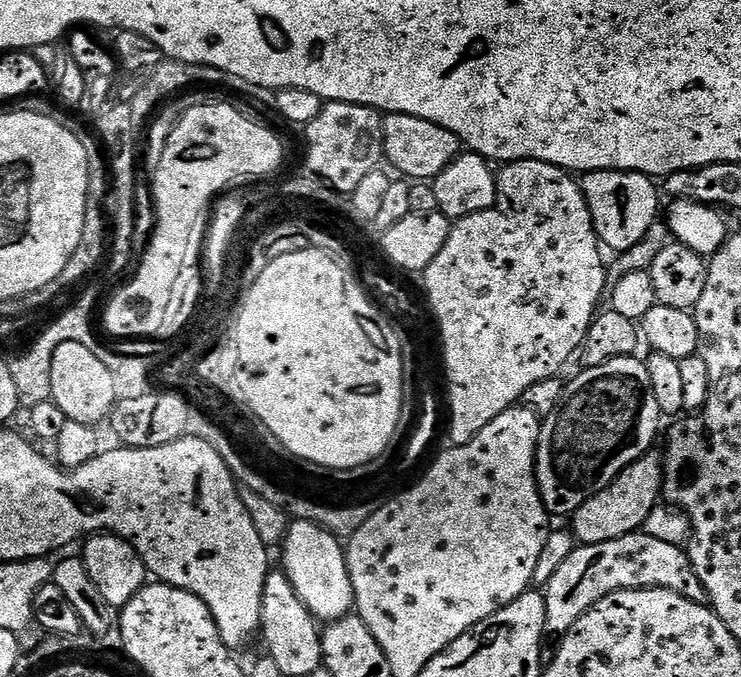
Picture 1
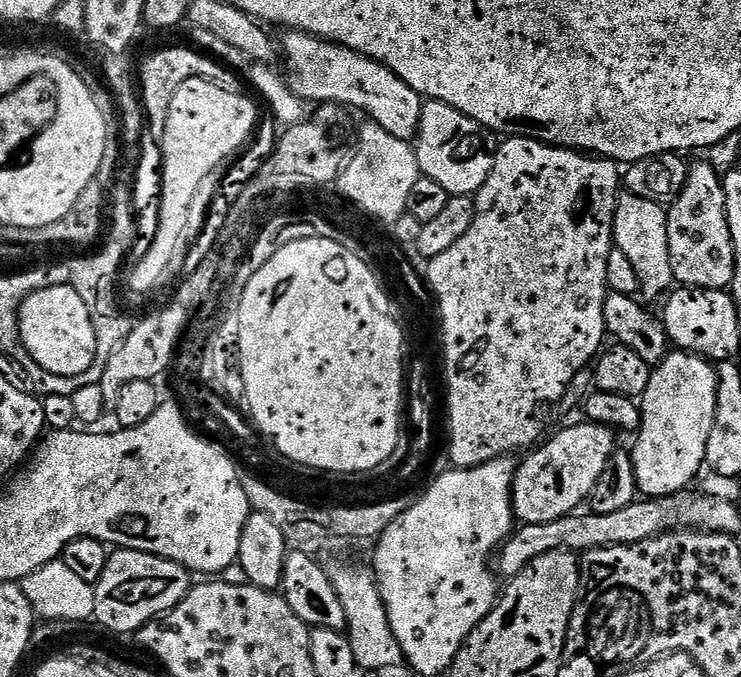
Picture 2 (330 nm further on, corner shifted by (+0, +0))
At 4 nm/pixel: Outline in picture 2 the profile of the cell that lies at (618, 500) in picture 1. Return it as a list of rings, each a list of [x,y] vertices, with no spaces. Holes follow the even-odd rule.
[[[679,350],[669,351],[668,356],[661,364],[655,365],[650,378],[650,386],[646,386],[643,396],[638,400],[640,406],[640,431],[635,433],[636,445],[630,448],[630,455],[634,462],[634,476],[636,478],[636,491],[644,498],[659,498],[662,496],[676,496],[683,493],[688,483],[699,474],[700,468],[705,467],[706,442],[710,442],[710,430],[714,430],[714,414],[718,406],[718,378],[713,361],[705,360],[702,356],[693,356],[691,352],[681,352]]]

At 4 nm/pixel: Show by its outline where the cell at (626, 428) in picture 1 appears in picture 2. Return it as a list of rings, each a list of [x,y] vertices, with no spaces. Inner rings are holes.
[[[579,423],[562,429],[557,436],[549,435],[539,447],[523,457],[524,461],[519,461],[516,480],[512,483],[512,511],[520,524],[545,524],[563,516],[573,515],[579,509],[576,507],[591,497],[598,478],[602,478],[602,470],[606,470],[612,456],[618,451],[618,436],[613,429],[601,424]]]

